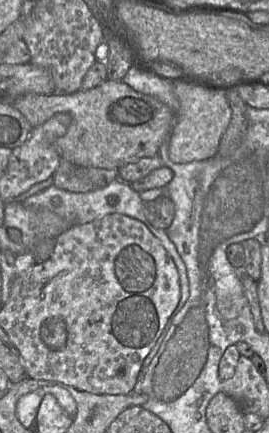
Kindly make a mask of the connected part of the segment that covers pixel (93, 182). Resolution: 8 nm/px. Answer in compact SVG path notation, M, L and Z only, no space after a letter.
M61 159L53 174L53 185L70 192L89 192L118 179L118 170L84 167Z

